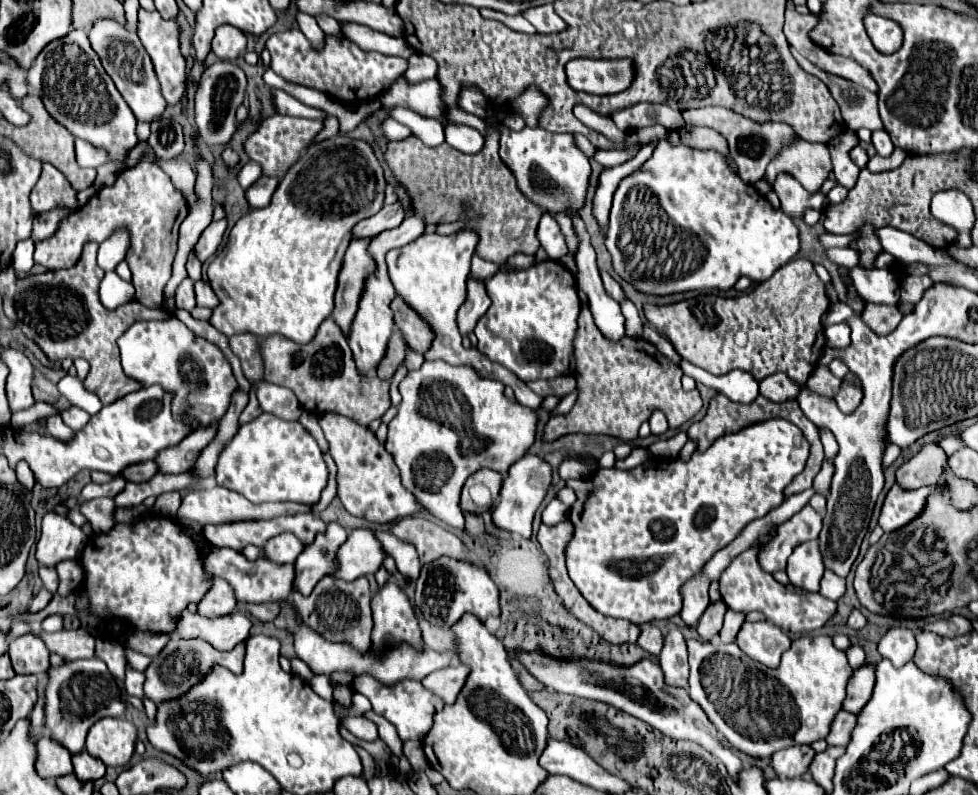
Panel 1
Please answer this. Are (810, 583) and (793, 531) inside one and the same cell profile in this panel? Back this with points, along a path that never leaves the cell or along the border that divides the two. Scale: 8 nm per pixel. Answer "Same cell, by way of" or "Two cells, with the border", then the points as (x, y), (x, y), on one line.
Two cells, with the border (785, 571), (787, 567), (788, 557), (790, 557), (790, 555), (794, 552), (794, 549), (800, 543), (806, 542), (807, 540), (814, 540), (819, 538)

